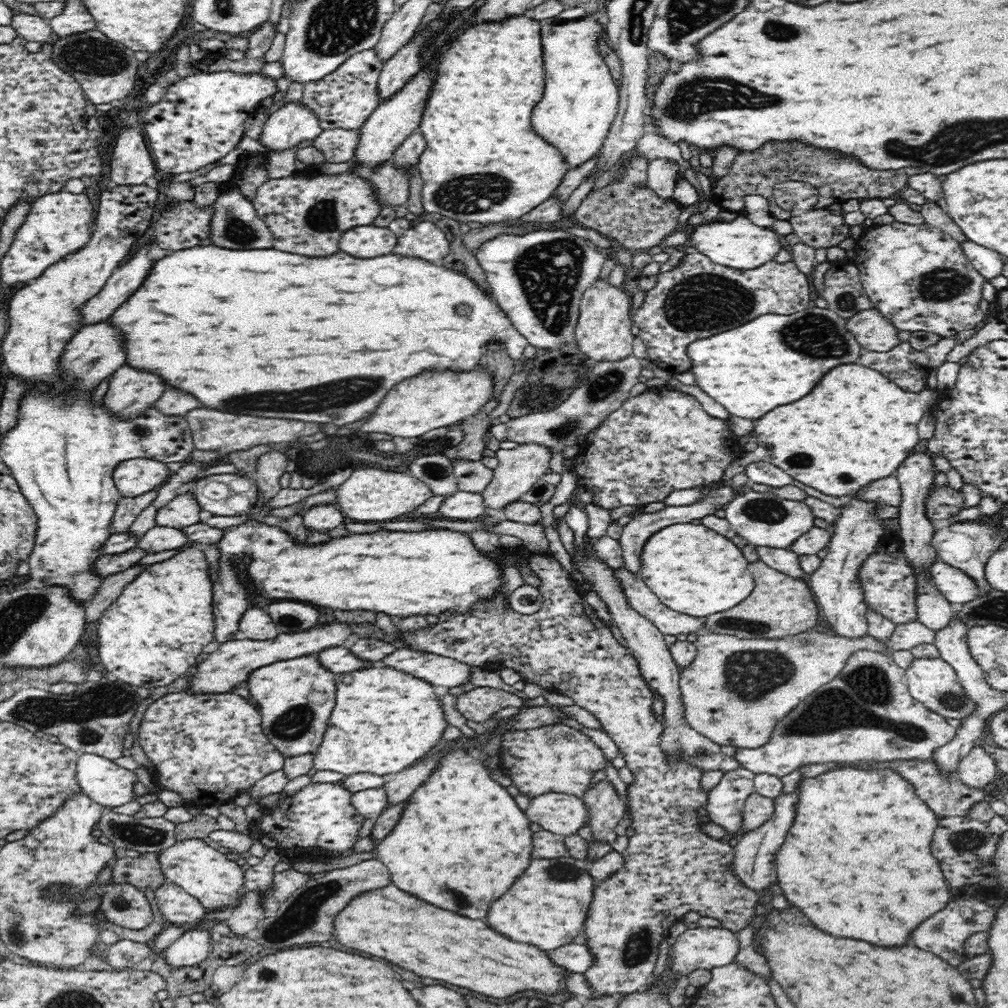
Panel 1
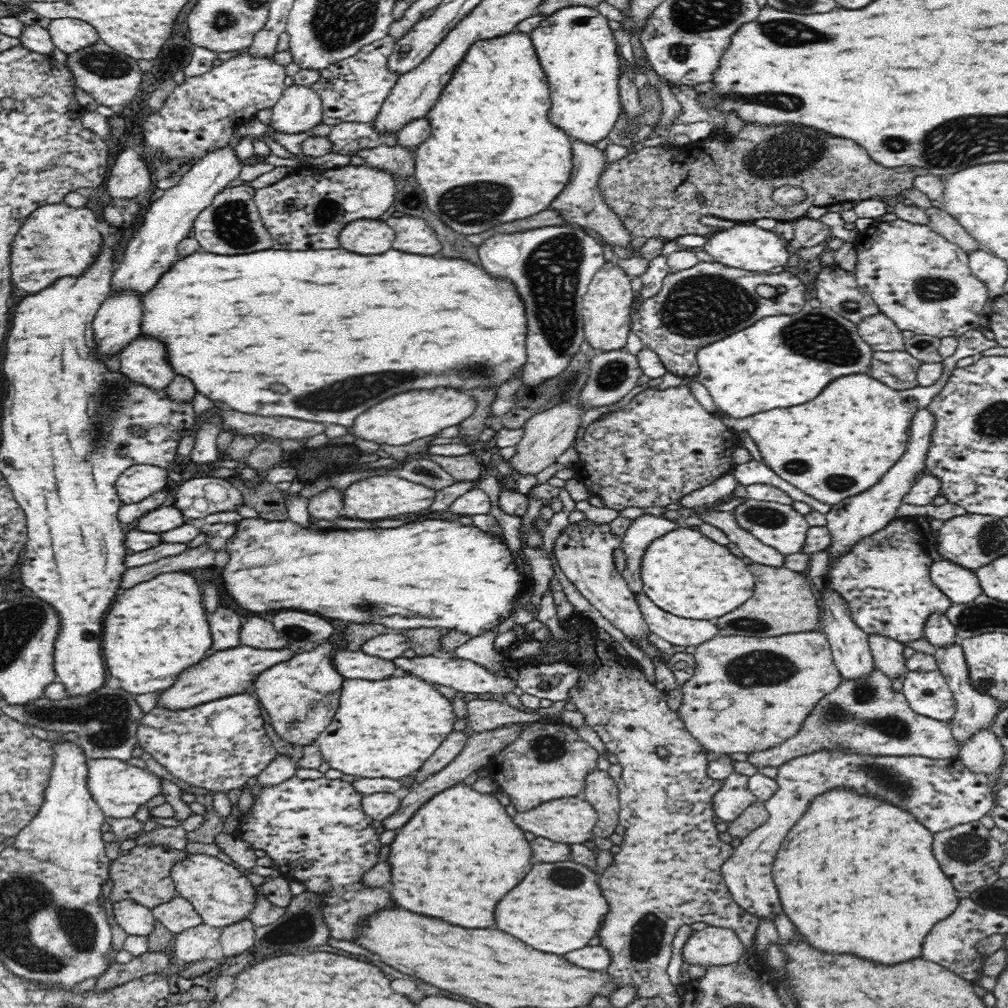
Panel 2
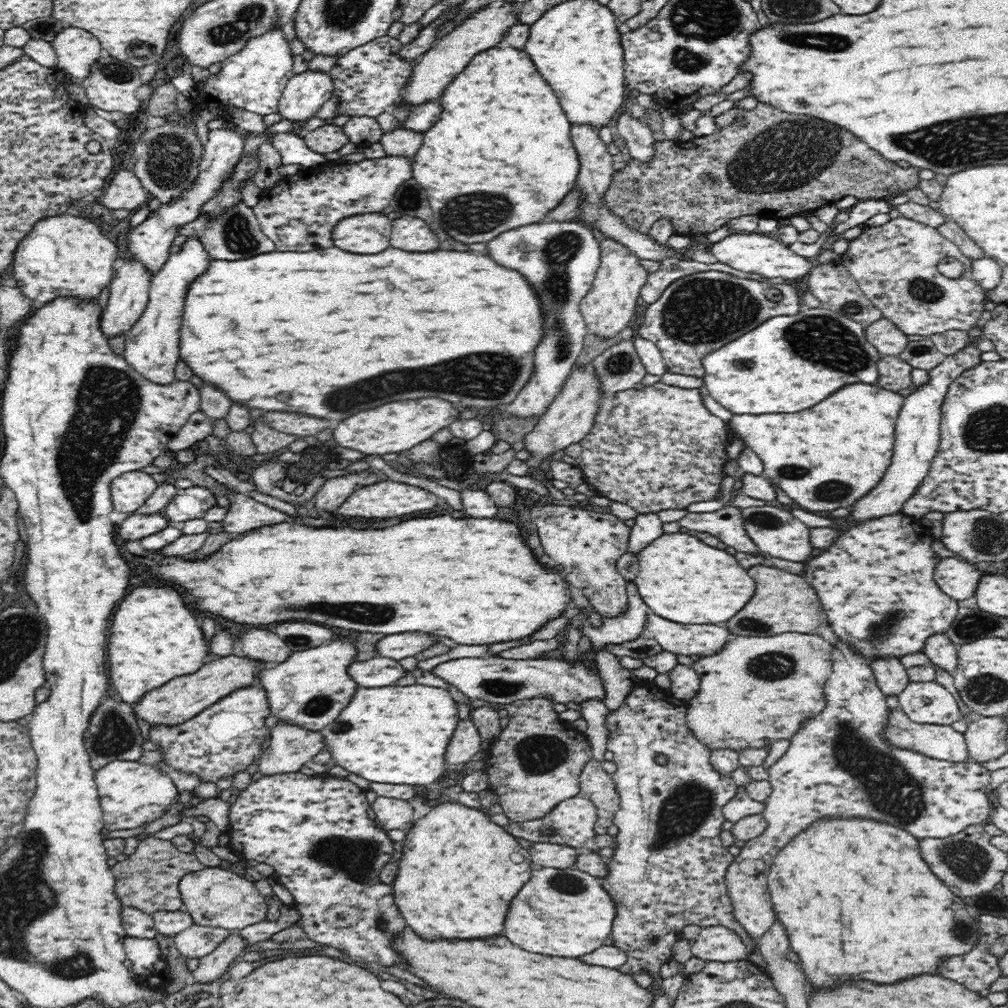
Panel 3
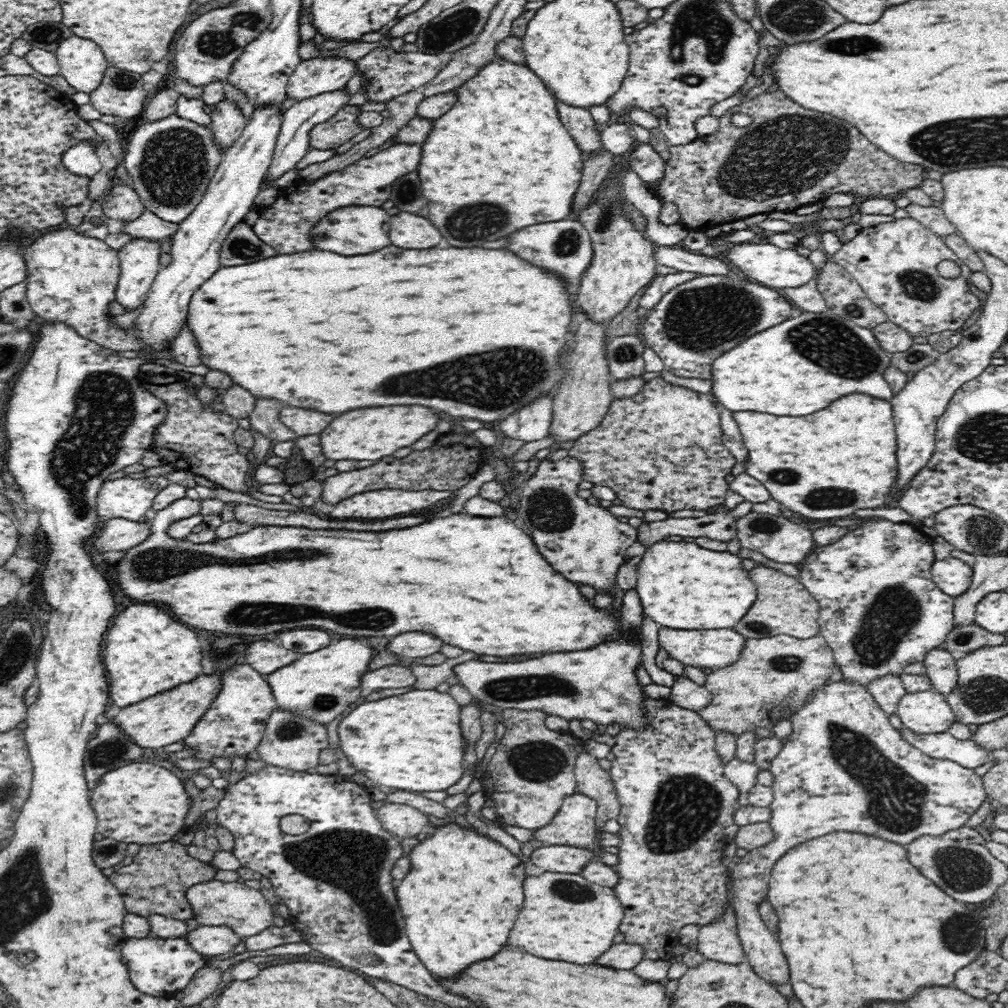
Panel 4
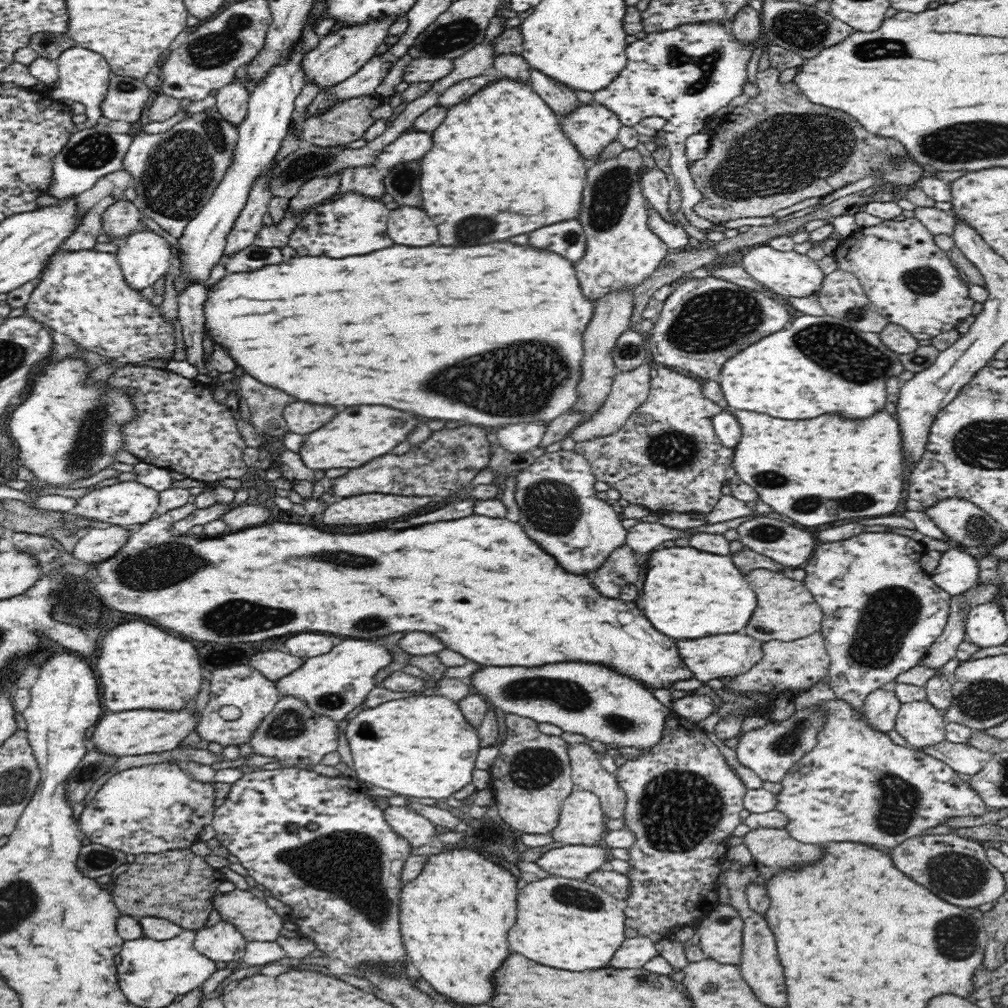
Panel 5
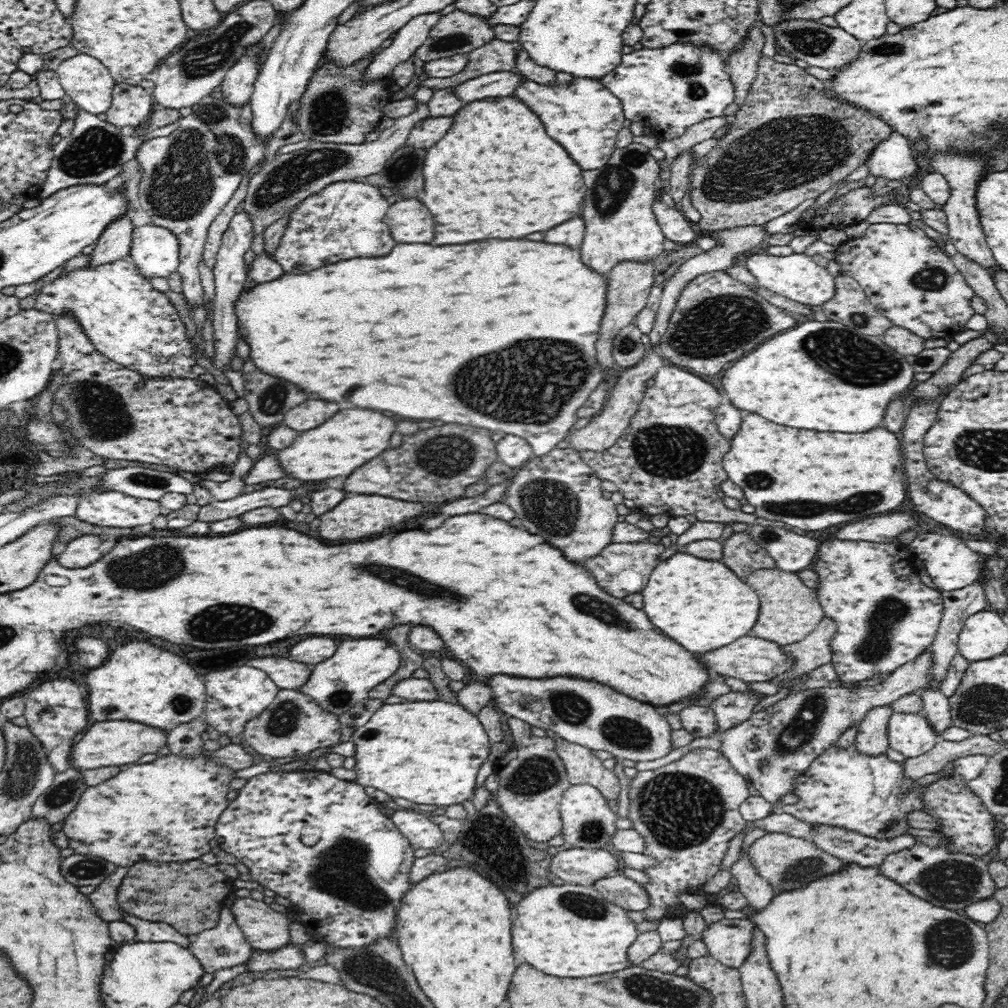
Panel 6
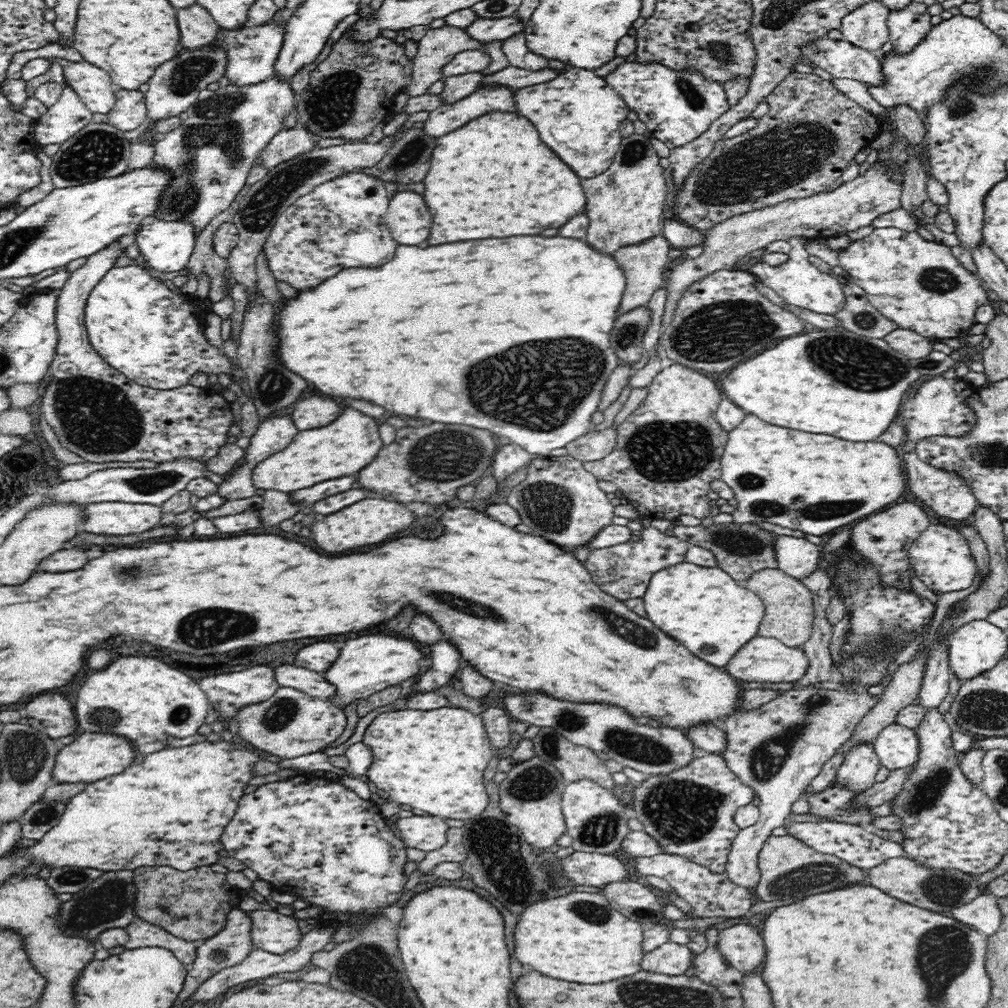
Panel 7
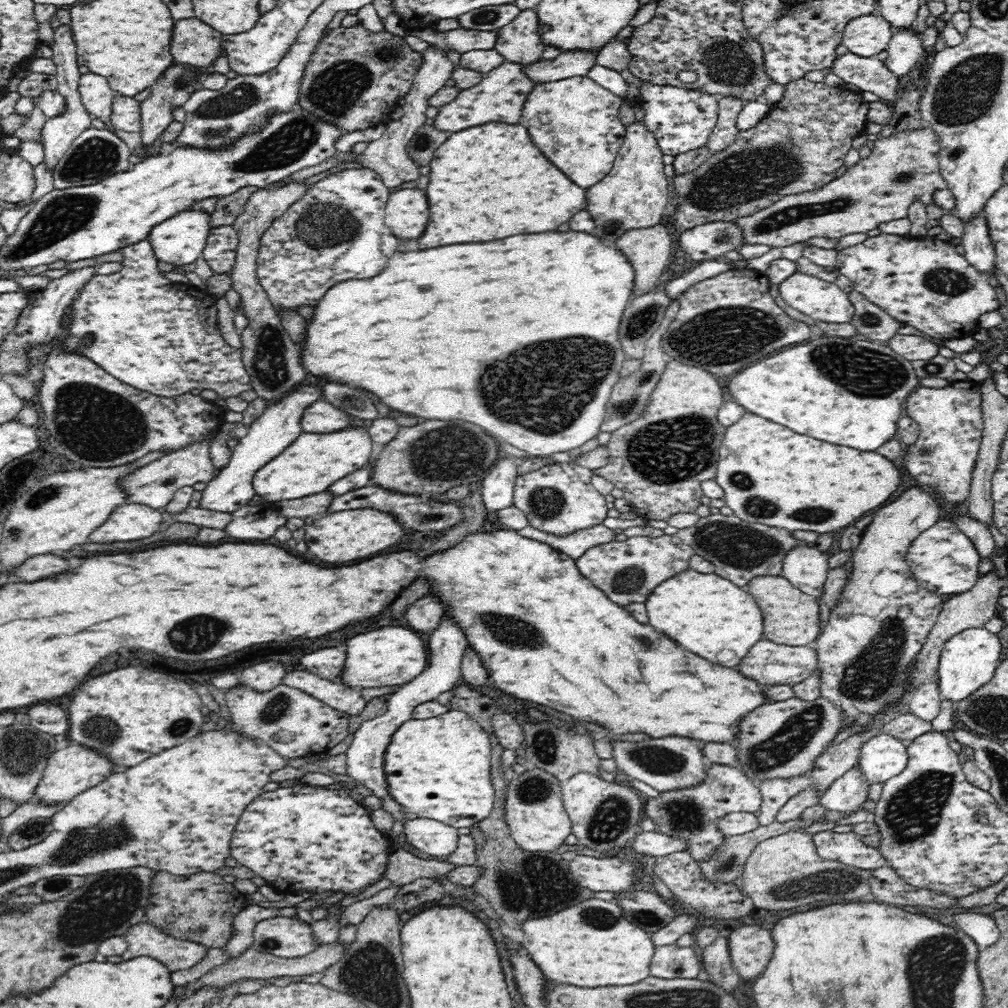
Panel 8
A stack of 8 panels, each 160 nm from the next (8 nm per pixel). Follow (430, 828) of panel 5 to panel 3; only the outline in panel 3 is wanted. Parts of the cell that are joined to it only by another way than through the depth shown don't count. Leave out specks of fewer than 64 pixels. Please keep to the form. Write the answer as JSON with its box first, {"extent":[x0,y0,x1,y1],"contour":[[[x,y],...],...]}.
{"extent":[372,797,413,831],"contour":[[[378,797],[372,804],[375,820],[386,831],[404,828],[412,821],[413,809],[408,801]]]}

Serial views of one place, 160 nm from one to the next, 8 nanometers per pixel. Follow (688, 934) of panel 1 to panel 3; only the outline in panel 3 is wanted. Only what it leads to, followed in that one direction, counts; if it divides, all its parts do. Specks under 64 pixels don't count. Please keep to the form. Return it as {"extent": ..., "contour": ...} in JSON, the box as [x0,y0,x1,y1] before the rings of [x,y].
{"extent":[692,927,748,962],"contour":[[[704,927],[692,944],[692,954],[706,962],[748,959],[748,946],[736,931],[725,927]]]}

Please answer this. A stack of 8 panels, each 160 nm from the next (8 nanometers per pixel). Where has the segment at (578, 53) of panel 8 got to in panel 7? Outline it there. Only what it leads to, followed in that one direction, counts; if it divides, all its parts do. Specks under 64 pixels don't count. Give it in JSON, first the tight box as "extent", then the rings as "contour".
{"extent":[481,66,563,91],"contour":[[[510,66],[509,68],[500,70],[500,72],[484,76],[481,84],[503,84],[517,91],[519,88],[554,80],[563,72],[550,69],[549,67],[541,70],[529,70]]]}

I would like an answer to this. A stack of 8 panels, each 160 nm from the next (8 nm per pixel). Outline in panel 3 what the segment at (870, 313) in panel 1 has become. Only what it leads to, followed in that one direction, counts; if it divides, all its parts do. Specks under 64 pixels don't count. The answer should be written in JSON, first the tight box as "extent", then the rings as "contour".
{"extent":[865,317,909,357],"contour":[[[884,317],[867,326],[865,335],[882,356],[896,357],[909,343],[908,335]]]}

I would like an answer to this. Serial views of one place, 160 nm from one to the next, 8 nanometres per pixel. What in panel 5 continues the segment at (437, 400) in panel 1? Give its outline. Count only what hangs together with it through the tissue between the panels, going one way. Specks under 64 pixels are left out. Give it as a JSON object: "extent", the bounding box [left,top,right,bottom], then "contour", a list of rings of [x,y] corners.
{"extent":[298,406,418,471],"contour":[[[350,406],[336,414],[326,426],[305,436],[298,455],[307,468],[328,471],[338,468],[358,468],[372,458],[388,454],[396,444],[406,441],[408,434],[418,425],[418,420],[408,414],[386,406]]]}

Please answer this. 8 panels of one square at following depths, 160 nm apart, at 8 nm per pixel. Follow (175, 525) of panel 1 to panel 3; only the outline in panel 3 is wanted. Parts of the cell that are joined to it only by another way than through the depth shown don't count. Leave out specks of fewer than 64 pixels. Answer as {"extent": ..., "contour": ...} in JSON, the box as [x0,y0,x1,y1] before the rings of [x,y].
{"extent":[115,513,170,541],"contour":[[[130,513],[122,522],[115,525],[116,537],[123,541],[138,541],[168,528],[170,522],[161,513],[143,515]]]}

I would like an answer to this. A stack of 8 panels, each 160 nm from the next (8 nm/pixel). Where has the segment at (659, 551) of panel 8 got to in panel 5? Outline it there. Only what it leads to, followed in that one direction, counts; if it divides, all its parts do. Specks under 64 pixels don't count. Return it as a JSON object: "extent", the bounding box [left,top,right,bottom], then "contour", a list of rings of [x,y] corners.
{"extent":[590,544,638,599],"contour":[[[626,544],[610,552],[604,564],[590,572],[595,587],[604,596],[618,599],[623,586],[634,585],[638,580],[638,554]]]}

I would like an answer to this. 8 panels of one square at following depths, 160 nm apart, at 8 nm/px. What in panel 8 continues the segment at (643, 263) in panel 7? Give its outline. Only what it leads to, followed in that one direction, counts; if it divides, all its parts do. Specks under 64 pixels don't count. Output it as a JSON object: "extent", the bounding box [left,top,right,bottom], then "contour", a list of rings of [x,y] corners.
{"extent":[614,222,674,293],"contour":[[[658,222],[650,228],[626,231],[615,240],[614,246],[628,257],[634,267],[634,290],[648,293],[656,288],[671,261],[674,243],[666,227]]]}

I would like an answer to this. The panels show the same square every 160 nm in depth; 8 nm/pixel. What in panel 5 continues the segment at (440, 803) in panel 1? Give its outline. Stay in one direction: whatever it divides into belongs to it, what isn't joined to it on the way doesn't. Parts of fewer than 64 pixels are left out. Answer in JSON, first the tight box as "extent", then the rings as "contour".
{"extent":[399,848,516,1007],"contour":[[[448,848],[430,855],[424,872],[404,884],[400,894],[399,924],[406,958],[419,970],[421,980],[430,983],[446,1002],[460,1007],[484,1004],[494,998],[494,972],[510,956],[506,936],[516,922],[516,878],[488,860],[470,849]]]}

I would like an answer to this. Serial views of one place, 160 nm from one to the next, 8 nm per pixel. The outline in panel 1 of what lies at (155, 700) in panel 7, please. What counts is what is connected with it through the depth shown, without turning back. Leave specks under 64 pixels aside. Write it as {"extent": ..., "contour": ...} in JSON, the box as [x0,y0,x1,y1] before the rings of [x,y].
{"extent":[97,548,214,690],"contour":[[[190,548],[168,560],[147,565],[146,570],[126,585],[97,621],[98,658],[105,672],[111,672],[118,680],[134,688],[151,690],[169,686],[198,662],[204,646],[214,640],[212,582],[203,552]]]}

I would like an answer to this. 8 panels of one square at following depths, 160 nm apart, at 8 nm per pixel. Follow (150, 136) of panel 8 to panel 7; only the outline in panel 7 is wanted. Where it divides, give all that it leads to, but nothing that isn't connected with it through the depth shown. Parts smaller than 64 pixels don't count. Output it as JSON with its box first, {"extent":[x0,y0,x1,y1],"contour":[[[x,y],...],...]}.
{"extent":[144,46,227,123],"contour":[[[223,46],[202,47],[195,51],[179,51],[173,60],[168,60],[160,68],[156,68],[154,76],[147,80],[148,91],[144,94],[146,118],[153,123],[170,117],[178,117],[198,100],[199,92],[206,89],[210,82],[216,82],[224,76],[227,68],[227,55]]]}

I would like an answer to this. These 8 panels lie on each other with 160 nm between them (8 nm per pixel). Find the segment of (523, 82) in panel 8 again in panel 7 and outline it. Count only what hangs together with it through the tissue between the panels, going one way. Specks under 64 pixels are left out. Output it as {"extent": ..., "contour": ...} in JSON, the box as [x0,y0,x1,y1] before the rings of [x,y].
{"extent":[421,84,516,138],"contour":[[[481,84],[470,96],[444,102],[429,112],[421,127],[426,134],[439,138],[494,111],[516,113],[515,92],[503,84]]]}

